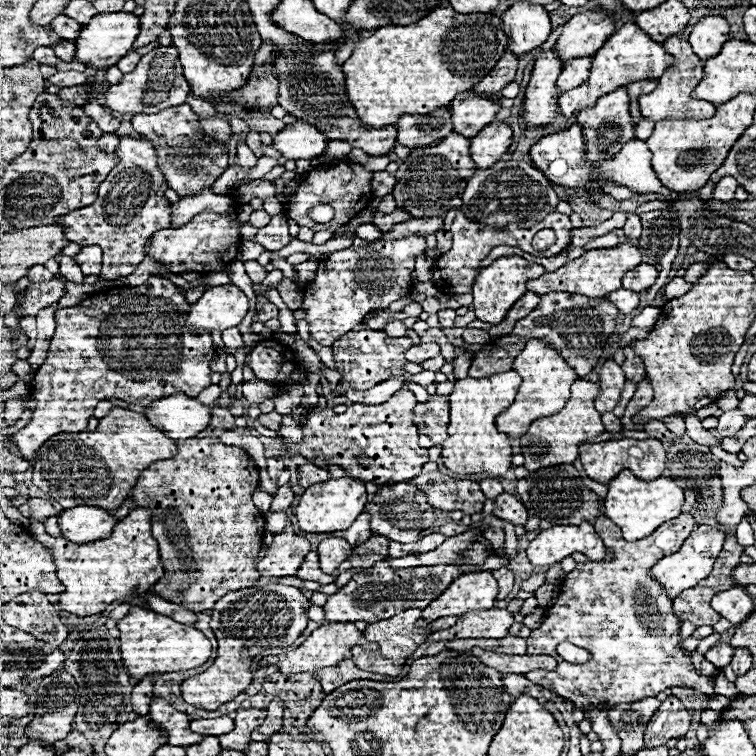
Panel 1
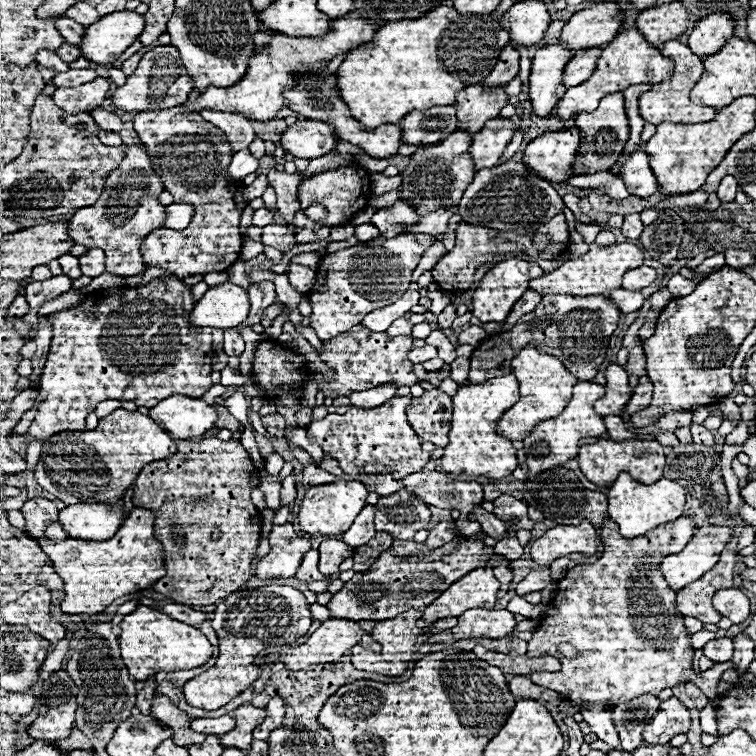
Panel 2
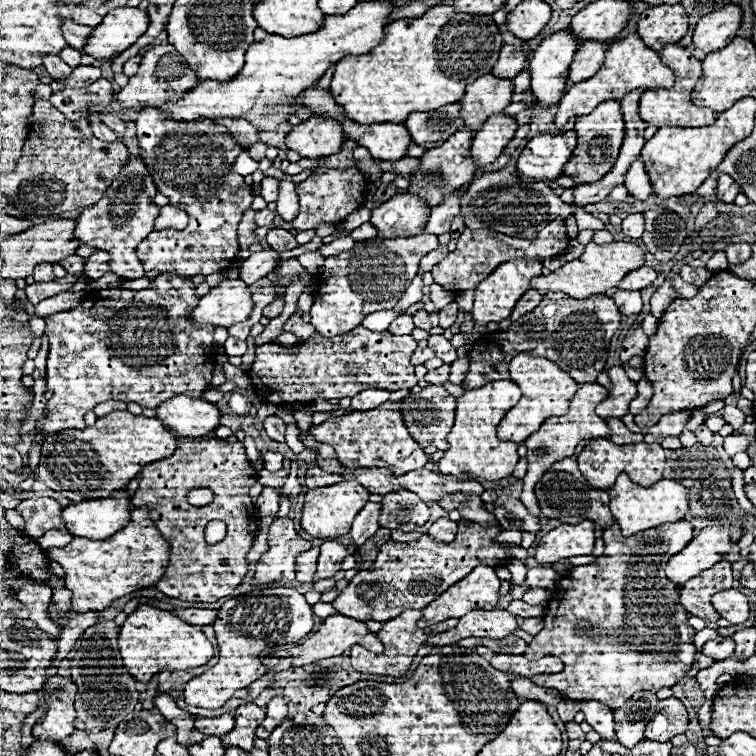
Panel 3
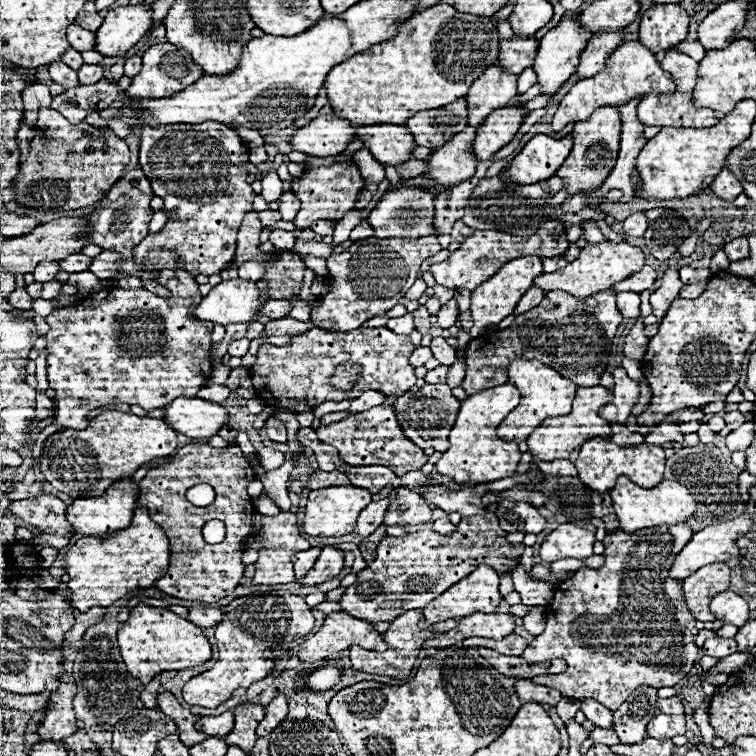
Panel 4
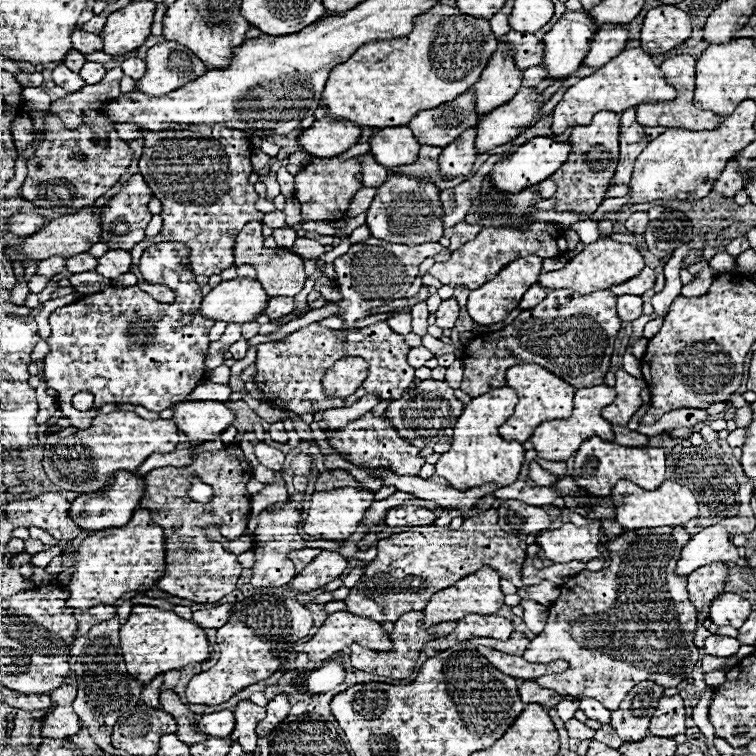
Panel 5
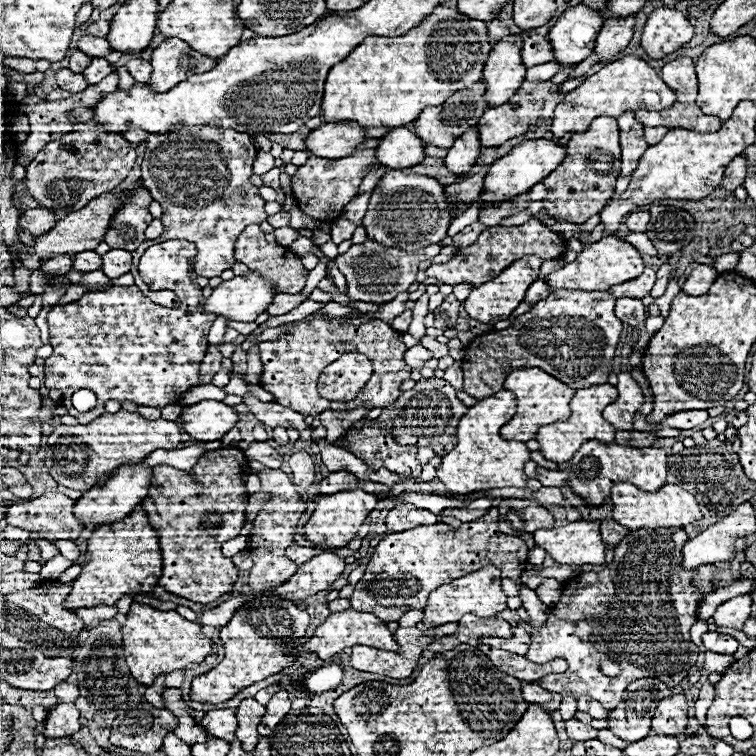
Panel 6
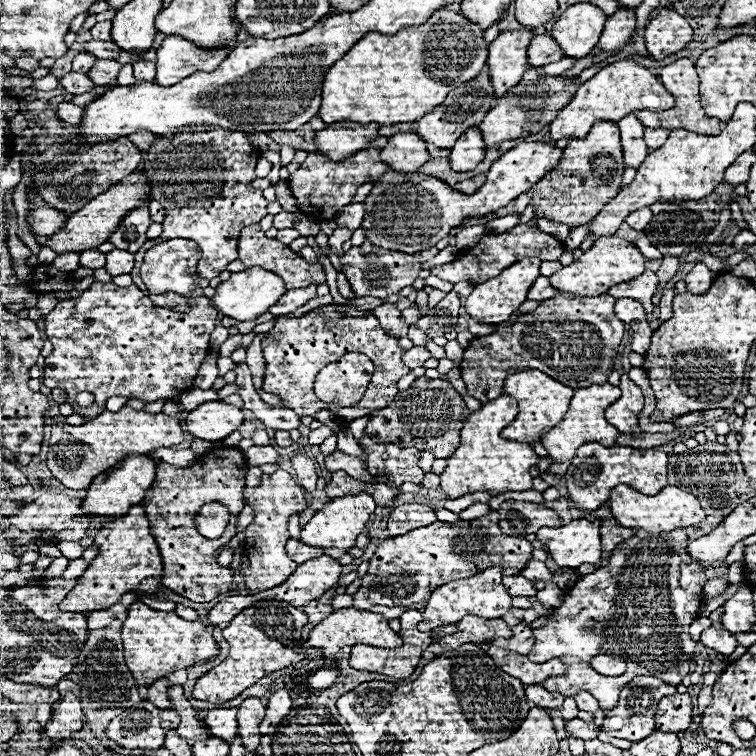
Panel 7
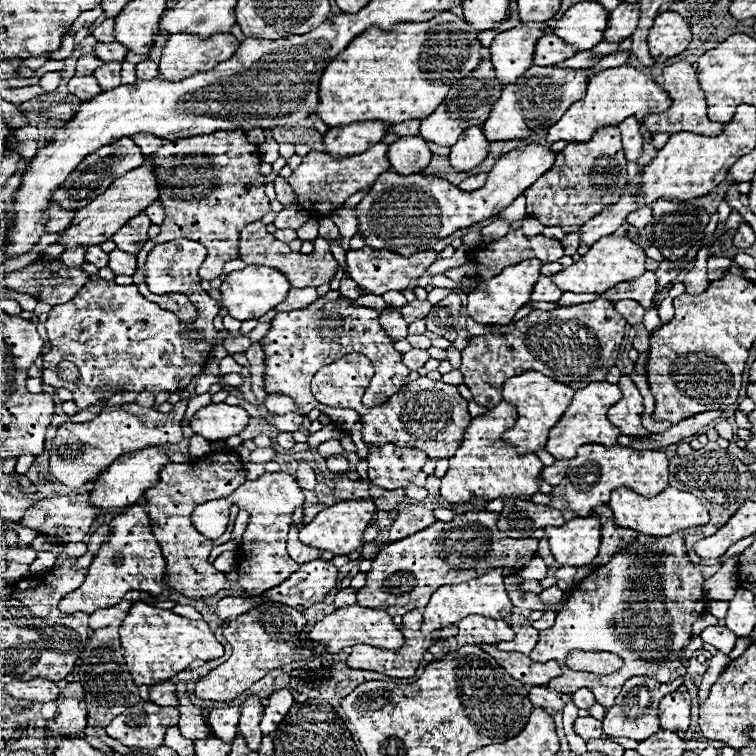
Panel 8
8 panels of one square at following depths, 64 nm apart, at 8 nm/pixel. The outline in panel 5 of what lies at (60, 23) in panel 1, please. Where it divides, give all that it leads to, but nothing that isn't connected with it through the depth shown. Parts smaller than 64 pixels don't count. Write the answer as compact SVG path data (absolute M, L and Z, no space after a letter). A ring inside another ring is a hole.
M76 28L76 30L72 30L70 38L72 38L72 44L74 44L74 50L78 50L82 54L92 54L92 52L102 50L102 38L96 36L96 34L90 34L90 32Z

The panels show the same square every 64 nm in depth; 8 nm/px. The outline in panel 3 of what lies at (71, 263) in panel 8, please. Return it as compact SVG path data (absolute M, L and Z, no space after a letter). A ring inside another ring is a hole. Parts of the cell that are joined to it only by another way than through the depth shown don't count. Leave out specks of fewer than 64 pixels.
M42 264L42 266L36 266L32 276L34 276L34 280L36 280L36 282L50 282L50 280L54 280L54 274L52 274L52 264Z

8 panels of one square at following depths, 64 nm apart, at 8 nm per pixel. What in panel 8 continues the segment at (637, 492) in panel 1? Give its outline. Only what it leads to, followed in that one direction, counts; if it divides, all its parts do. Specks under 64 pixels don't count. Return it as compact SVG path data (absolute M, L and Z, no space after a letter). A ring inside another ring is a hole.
M668 486L666 490L662 490L658 496L654 498L644 498L636 492L632 492L630 488L616 488L612 492L612 498L608 502L608 506L614 512L614 522L622 528L632 528L636 532L648 534L648 536L670 536L674 534L674 530L686 530L692 526L704 526L710 520L708 510L700 504L700 500L690 494L690 492L682 492L678 488Z

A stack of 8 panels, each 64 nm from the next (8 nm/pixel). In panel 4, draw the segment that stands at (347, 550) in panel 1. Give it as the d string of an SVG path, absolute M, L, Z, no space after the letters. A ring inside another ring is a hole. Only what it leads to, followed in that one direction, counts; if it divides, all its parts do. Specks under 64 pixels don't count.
M322 546L322 554L318 556L314 568L310 570L310 574L306 574L306 578L298 580L298 584L316 586L330 578L336 578L342 568L344 568L344 550L338 550L334 546Z

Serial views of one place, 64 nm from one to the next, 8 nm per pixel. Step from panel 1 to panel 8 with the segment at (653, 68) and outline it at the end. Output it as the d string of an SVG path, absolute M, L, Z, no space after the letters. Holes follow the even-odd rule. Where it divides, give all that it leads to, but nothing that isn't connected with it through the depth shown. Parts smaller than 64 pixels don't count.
M630 64L608 68L598 72L588 82L584 90L584 98L574 102L566 110L566 114L554 126L548 128L548 142L558 142L558 140L586 142L588 138L592 138L594 130L602 126L616 126L618 122L626 120L628 116L634 116L636 112L644 112L650 108L666 110L670 106L672 106L672 100L666 94L666 90L662 90L644 70L634 68Z

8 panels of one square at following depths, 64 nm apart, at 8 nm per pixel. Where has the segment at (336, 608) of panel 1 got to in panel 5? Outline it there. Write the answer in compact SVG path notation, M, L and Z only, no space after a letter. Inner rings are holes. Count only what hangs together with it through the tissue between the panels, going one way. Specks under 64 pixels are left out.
M486 510L478 516L466 518L464 524L458 530L444 530L438 526L414 526L408 532L392 534L384 540L378 540L378 556L366 564L362 578L356 582L354 588L350 588L348 598L344 600L346 610L358 616L366 616L374 620L374 602L380 608L398 608L402 612L410 610L424 610L426 602L436 594L438 590L444 590L446 586L458 582L458 578L464 578L466 574L474 574L474 570L482 568L484 564L498 570L502 578L512 580L517 588L517 594L521 597L523 607L523 621L534 634L540 634L546 624L548 607L529 599L522 582L520 572L526 558L526 542L520 542L516 536L506 534L498 522L496 522L496 510ZM404 568L422 570L418 574L406 574Z

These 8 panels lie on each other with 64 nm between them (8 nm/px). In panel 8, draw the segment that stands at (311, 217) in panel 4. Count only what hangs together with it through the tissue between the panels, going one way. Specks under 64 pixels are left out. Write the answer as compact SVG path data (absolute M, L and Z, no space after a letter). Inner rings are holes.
M378 142L370 150L366 150L362 154L348 156L348 158L342 158L342 160L336 160L326 152L312 150L310 154L306 154L302 158L302 164L292 172L292 176L288 178L288 184L294 188L296 200L298 200L302 210L320 212L324 216L332 214L334 210L342 208L344 202L352 194L356 194L362 188L372 186L378 180L378 176L388 170L386 150L388 150L388 144Z

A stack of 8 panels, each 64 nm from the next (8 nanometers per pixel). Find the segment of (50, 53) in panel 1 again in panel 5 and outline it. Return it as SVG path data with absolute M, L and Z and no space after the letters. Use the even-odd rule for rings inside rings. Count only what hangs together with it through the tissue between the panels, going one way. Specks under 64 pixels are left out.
M60 64L60 66L56 66L56 68L52 70L52 78L54 78L56 86L62 86L62 88L66 88L66 90L78 90L78 86L84 86L84 84L86 84L86 82L82 82L80 74L72 72L72 70L66 68L64 64Z

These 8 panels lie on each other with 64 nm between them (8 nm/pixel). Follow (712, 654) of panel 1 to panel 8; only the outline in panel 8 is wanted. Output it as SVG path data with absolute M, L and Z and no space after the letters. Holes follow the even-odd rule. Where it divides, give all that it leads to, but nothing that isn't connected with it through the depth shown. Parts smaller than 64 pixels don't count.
M708 626L708 628L702 630L700 638L702 638L706 644L712 644L712 646L714 646L718 652L722 652L722 654L730 654L732 648L734 648L734 644L736 644L736 640L738 640L738 638L734 636L734 632L726 630L726 626Z

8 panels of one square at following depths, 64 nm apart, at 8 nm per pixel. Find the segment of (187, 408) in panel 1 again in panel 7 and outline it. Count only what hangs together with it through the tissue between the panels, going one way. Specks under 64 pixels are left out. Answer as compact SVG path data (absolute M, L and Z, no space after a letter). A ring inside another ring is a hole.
M212 400L190 410L186 414L184 426L194 438L216 442L216 440L224 440L230 432L238 430L242 420L244 414L240 408L232 404L224 404L220 400Z

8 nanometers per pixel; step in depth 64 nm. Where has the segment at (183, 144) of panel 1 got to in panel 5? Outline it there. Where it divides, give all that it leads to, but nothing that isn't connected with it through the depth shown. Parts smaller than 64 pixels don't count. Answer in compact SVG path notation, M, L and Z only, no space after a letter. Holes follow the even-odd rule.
M196 126L196 130L146 130L140 156L140 172L146 178L152 194L162 202L164 226L158 236L144 238L134 246L130 272L138 274L142 252L158 242L184 242L190 248L190 268L200 276L220 274L234 266L234 238L246 222L262 220L262 212L254 208L258 194L248 184L250 140L244 132L224 126ZM212 138L212 140L200 140ZM238 156L238 172L220 172L218 166ZM212 202L212 204L206 204Z

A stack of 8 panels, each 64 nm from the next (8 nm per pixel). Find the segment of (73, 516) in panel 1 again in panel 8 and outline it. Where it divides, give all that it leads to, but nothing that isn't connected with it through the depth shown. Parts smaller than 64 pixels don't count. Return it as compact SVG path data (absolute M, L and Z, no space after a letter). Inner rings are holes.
M158 446L124 454L94 480L94 488L90 490L90 504L102 512L114 512L136 504L150 486L156 486L158 470L162 470L164 464L168 464L168 456Z

